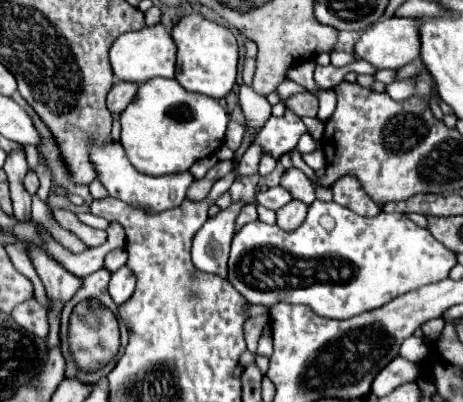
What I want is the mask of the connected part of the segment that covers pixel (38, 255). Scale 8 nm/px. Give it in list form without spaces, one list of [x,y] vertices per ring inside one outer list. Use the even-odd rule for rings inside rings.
[[[32,242],[26,244],[26,252],[28,252],[38,276],[42,278],[42,284],[46,288],[46,296],[52,304],[52,308],[48,308],[50,332],[46,338],[46,346],[48,346],[48,350],[52,350],[60,342],[58,340],[60,310],[74,296],[74,292],[82,286],[82,278],[76,278],[74,274],[70,274],[64,266],[60,266],[52,256],[48,256],[44,250],[36,248]]]

